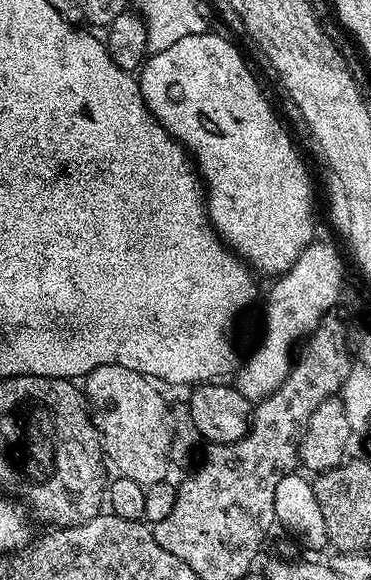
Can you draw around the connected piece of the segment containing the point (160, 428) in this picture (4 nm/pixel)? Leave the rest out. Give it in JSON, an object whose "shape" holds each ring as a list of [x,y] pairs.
{"shape":[[[98,366],[86,375],[86,382],[85,397],[97,415],[106,461],[110,465],[112,462],[122,477],[145,488],[164,481],[169,474],[171,424],[169,410],[167,414],[167,406],[159,395],[160,387],[143,374],[120,366]]]}

